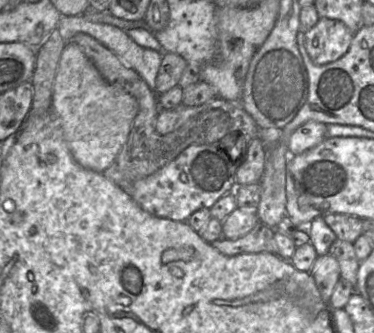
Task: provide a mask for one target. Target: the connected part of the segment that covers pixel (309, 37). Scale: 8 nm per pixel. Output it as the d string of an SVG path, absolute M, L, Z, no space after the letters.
M320 18L315 26L305 31L306 51L319 66L333 63L348 52L354 34L339 20Z

